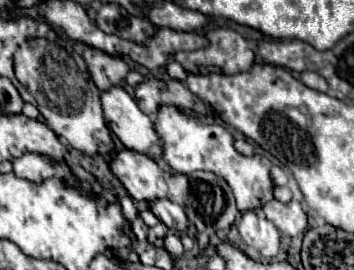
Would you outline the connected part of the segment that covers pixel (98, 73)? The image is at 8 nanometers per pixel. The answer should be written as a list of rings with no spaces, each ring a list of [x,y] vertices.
[[[85,49],[83,59],[99,91],[109,91],[111,87],[115,87],[125,79],[129,71],[129,65],[121,57],[111,57],[97,49]]]

